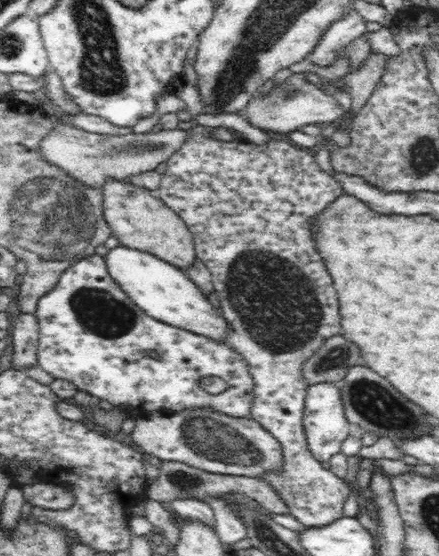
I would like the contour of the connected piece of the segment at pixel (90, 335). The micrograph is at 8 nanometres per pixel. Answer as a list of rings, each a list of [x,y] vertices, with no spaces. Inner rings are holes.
[[[95,252],[63,272],[56,287],[40,298],[35,316],[39,324],[38,365],[55,379],[72,382],[77,390],[84,390],[116,407],[141,407],[145,413],[206,409],[233,418],[247,418],[251,414],[255,398],[254,379],[247,360],[226,342],[218,343],[205,335],[170,326],[145,314],[112,281],[105,258]],[[202,376],[218,376],[228,386],[219,394],[208,393],[199,385]]]

